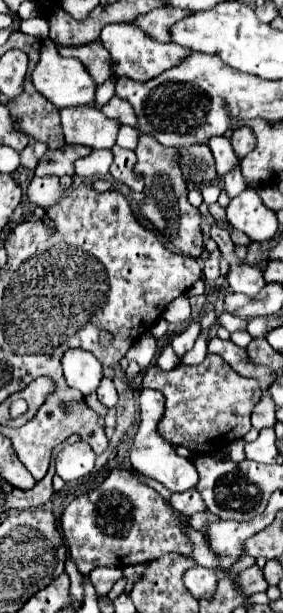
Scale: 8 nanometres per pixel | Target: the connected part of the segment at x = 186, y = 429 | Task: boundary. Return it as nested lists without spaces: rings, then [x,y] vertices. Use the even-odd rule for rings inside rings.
[[[207,358],[199,366],[179,364],[169,372],[161,370],[159,366],[151,366],[143,376],[143,388],[153,388],[167,396],[167,408],[157,426],[157,432],[169,444],[185,446],[193,454],[209,454],[221,450],[211,448],[217,440],[233,442],[243,438],[251,428],[251,412],[261,396],[257,380],[243,378],[231,366],[213,358]],[[187,394],[193,396],[189,398]]]

